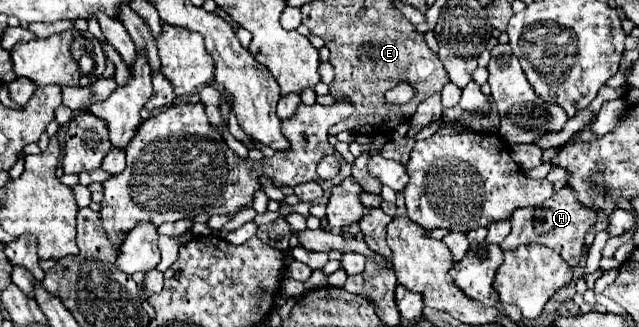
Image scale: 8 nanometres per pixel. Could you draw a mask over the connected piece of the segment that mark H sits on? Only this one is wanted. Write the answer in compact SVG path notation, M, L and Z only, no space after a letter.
M564 185L550 199L546 199L546 203L538 207L516 209L510 217L512 231L500 247L502 251L512 251L524 243L540 243L554 249L571 267L578 266L582 259L584 237L594 227L596 219L596 211L590 211L590 207L582 207L582 203L574 199L574 191L570 191L570 185Z

